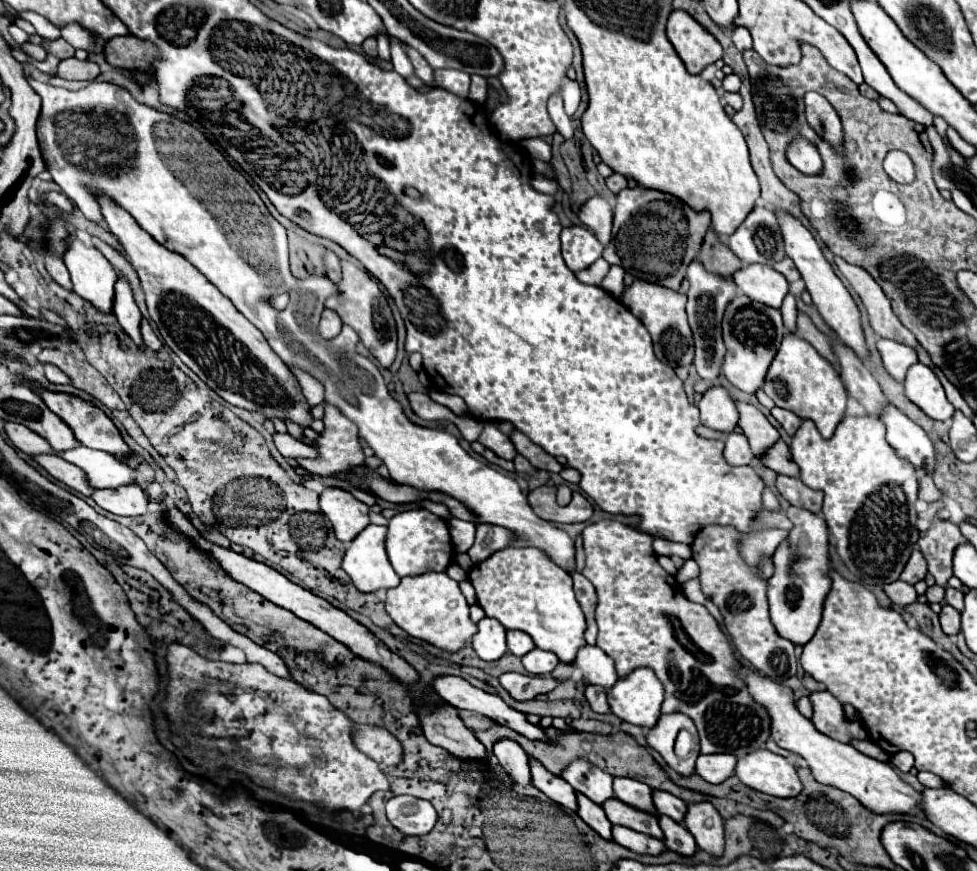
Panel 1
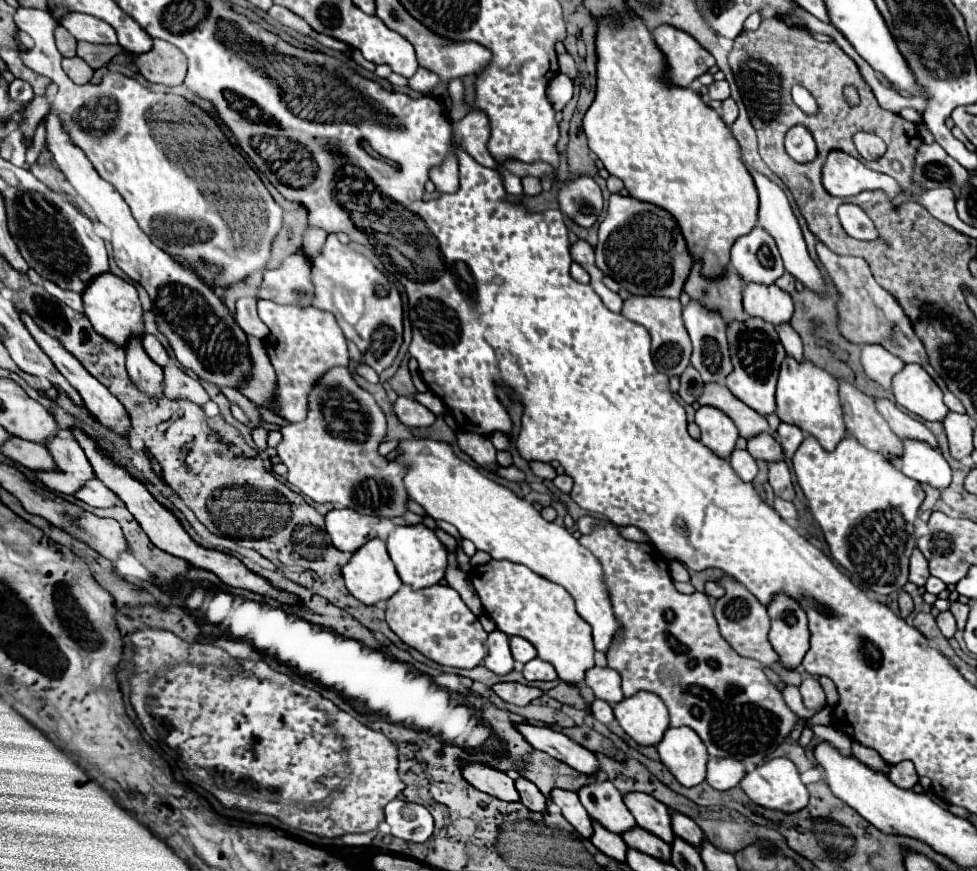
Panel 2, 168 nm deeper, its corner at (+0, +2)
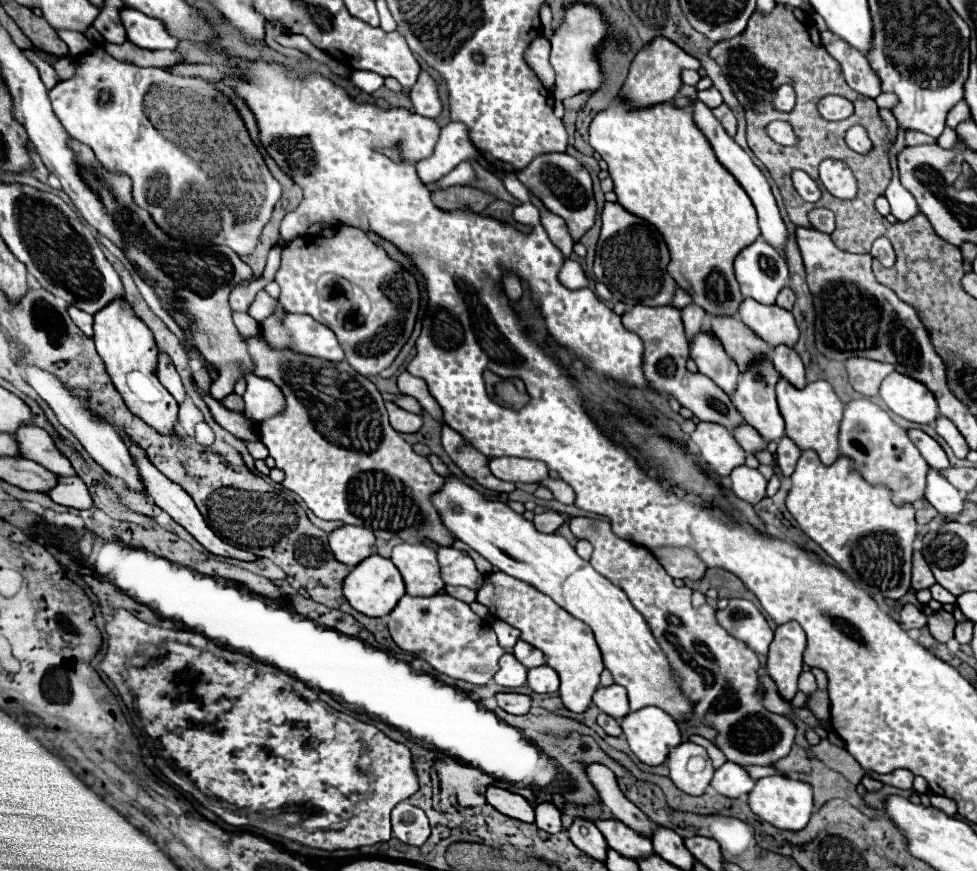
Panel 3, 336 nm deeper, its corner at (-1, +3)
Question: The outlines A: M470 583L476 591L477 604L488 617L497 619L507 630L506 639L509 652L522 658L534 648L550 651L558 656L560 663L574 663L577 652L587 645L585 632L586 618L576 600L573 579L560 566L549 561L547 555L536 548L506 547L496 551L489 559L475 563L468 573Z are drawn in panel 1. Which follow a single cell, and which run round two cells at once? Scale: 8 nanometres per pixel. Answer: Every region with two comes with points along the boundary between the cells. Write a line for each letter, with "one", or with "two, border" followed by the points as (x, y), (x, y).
A: two, border (507, 630), (523, 630), (535, 647)

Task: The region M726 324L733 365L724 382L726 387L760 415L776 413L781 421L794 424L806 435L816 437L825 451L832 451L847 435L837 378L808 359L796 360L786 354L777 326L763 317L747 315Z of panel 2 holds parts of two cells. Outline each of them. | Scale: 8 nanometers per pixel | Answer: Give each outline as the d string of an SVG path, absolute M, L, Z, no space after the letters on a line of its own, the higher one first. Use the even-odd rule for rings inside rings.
M747 315L741 320L726 323L726 336L729 353L733 365L732 371L726 376L725 384L732 394L744 401L760 413L767 416L776 412L775 389L779 377L779 369L786 351L780 342L778 328L763 317Z
M785 355L779 369L775 404L775 413L781 421L794 424L806 435L816 437L825 451L832 451L847 435L837 378L808 359L796 360L791 355Z

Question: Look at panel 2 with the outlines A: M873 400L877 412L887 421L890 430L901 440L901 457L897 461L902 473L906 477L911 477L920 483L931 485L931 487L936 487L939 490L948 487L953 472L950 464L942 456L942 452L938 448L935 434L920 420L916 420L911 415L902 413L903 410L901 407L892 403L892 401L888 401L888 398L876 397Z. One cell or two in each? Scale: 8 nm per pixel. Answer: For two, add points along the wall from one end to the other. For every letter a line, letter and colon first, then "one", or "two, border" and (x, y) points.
A: two, border (901, 440), (904, 437), (920, 438), (937, 448)

